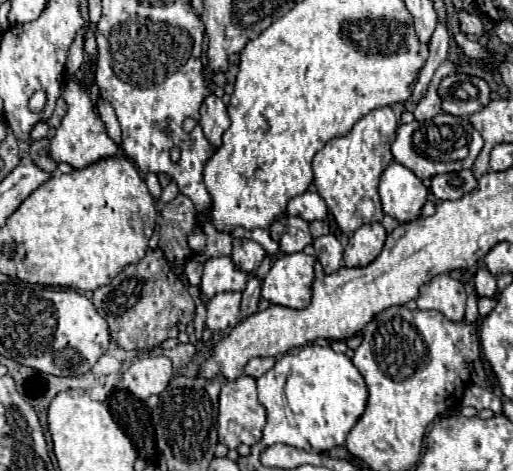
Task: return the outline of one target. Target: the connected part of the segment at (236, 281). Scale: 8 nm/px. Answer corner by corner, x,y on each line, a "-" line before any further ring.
215,257
203,265
199,289
205,297
211,299
213,295
223,291
243,291
247,277
247,273
235,269
231,257

